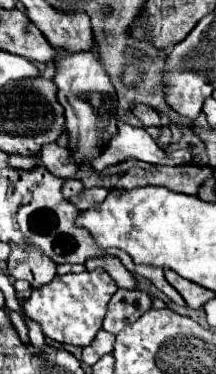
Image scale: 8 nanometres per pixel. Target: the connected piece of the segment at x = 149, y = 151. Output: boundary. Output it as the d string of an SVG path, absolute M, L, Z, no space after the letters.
M118 120L118 132L116 136L108 142L106 150L100 152L100 156L92 158L92 168L98 168L98 172L106 170L108 166L120 164L128 158L152 162L152 164L168 164L168 166L180 166L180 164L190 164L192 154L190 150L174 150L174 152L164 152L156 146L152 136L138 126L130 126L122 120Z

